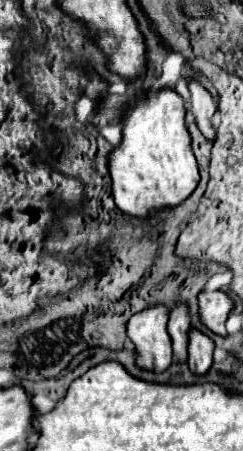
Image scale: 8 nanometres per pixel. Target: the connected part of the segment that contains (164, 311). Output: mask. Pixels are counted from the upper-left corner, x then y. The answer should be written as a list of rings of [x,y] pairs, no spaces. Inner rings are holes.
[[[165,304],[149,306],[143,312],[131,316],[127,324],[129,340],[139,354],[137,364],[147,370],[165,370],[173,362],[171,336],[167,332],[169,308]]]

